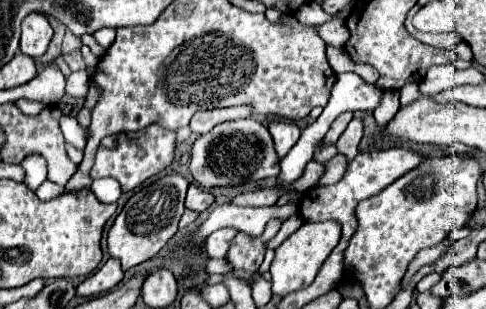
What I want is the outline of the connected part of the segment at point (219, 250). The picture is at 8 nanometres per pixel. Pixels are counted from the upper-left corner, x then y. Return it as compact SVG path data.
M222 228L222 230L216 230L212 232L208 238L206 238L206 252L210 258L224 258L226 256L226 250L228 250L228 244L230 240L236 236L236 230L232 228Z

